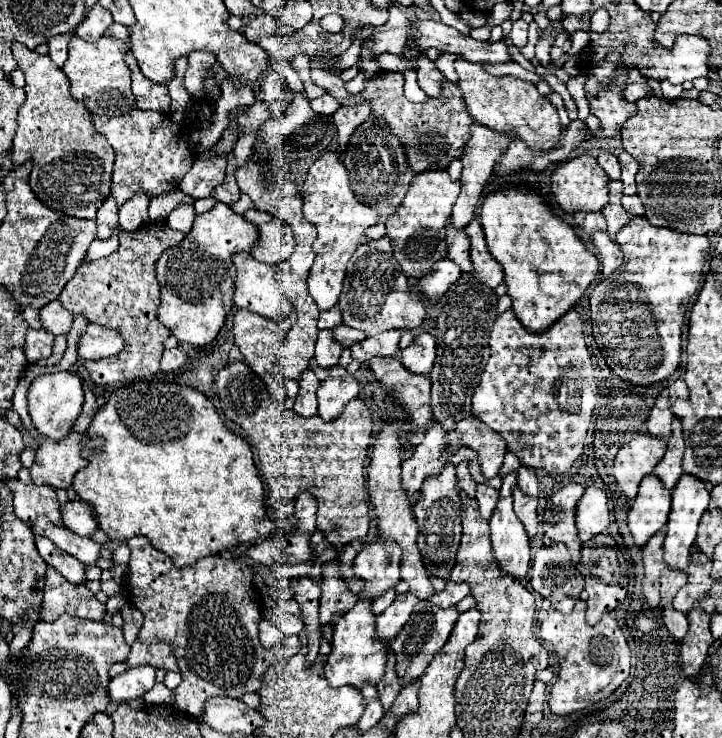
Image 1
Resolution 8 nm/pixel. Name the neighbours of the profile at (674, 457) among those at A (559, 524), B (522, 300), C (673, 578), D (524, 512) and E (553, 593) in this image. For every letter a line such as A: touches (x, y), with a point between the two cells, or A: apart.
A: apart
B: apart
C: apart
D: apart
E: apart

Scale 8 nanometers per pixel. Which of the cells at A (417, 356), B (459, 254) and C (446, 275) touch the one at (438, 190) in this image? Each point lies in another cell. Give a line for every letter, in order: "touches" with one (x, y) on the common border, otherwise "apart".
A: apart
B: touches (445, 235)
C: touches (431, 267)

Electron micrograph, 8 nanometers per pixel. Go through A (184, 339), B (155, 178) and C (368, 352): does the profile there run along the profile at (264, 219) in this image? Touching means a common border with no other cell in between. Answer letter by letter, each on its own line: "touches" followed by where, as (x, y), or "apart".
A: touches (256, 229)
B: apart
C: apart

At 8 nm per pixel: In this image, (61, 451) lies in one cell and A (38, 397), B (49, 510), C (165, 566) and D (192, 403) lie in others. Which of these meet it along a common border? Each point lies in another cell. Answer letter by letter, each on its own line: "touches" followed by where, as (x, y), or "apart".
A: touches (53, 439)
B: touches (44, 483)
C: apart
D: touches (99, 436)

